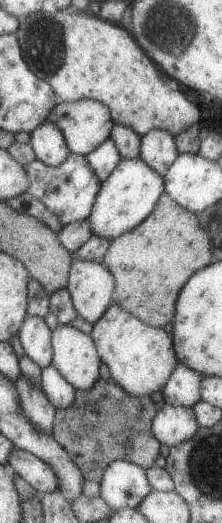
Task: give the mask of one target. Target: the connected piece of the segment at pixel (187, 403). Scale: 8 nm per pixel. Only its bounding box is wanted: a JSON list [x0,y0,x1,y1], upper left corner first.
[161,363,202,409]

